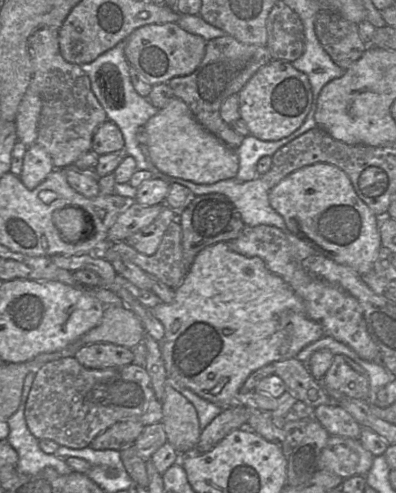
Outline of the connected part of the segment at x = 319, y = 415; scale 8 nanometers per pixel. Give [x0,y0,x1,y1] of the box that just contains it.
[312,405,362,439]

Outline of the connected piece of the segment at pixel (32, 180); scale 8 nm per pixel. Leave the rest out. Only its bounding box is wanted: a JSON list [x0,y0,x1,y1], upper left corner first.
[19,142,54,189]

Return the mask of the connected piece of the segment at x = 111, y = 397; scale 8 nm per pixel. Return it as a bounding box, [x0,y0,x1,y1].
[25,357,163,449]

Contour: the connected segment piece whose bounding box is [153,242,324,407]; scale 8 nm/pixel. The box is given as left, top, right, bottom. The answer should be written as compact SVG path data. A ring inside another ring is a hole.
M228 242L202 249L175 289L173 302L161 302L153 312L164 326L165 335L159 343L168 376L221 407L240 401L240 388L251 373L273 362L296 357L304 347L324 336L322 326L307 315L301 298L280 276L271 272L261 258L232 251Z

